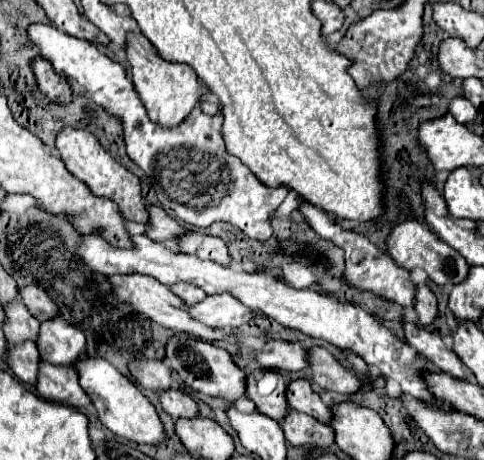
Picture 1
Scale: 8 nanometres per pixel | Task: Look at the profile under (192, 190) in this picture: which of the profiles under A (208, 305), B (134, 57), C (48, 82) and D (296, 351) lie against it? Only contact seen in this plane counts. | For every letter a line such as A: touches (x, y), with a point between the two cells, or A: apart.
A: apart
B: touches (146, 109)
C: touches (57, 73)
D: apart

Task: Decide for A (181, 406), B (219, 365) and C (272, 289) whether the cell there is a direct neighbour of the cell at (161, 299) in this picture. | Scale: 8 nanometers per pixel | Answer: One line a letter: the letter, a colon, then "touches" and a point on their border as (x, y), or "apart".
A: apart
B: touches (192, 335)
C: touches (142, 274)

